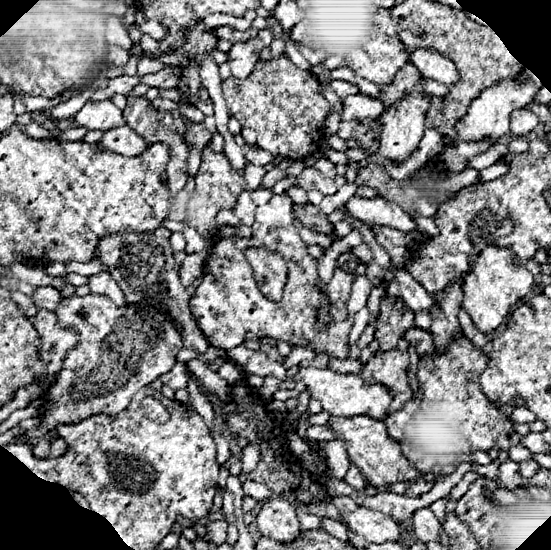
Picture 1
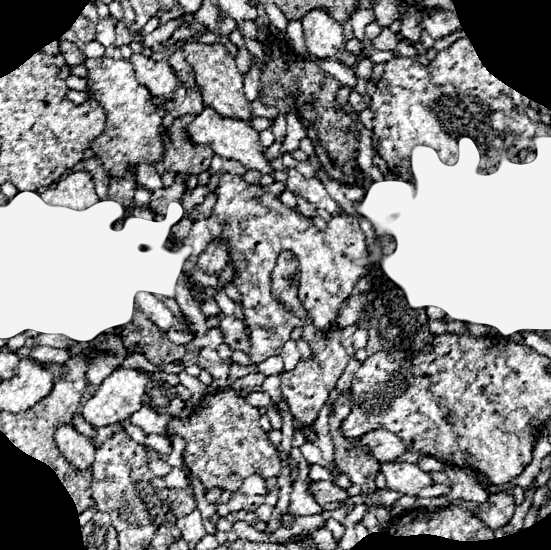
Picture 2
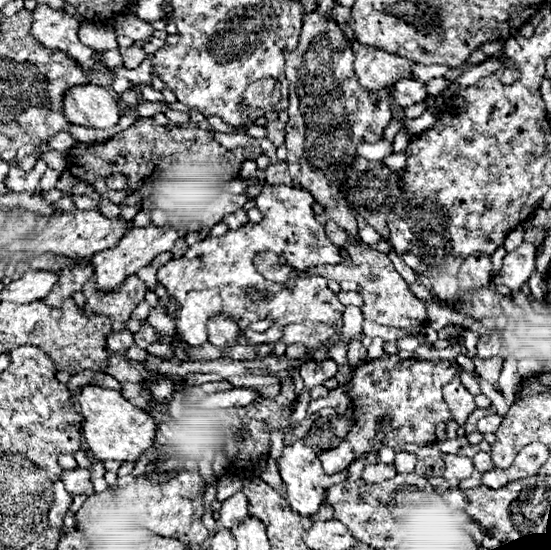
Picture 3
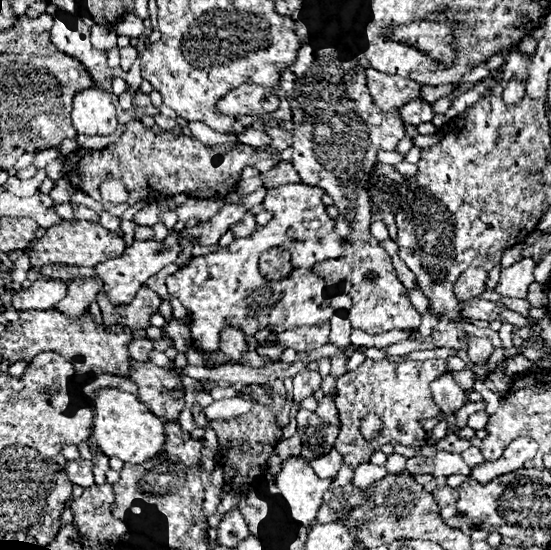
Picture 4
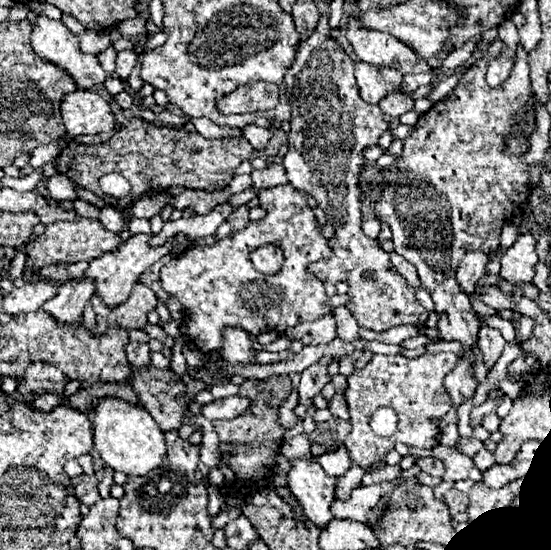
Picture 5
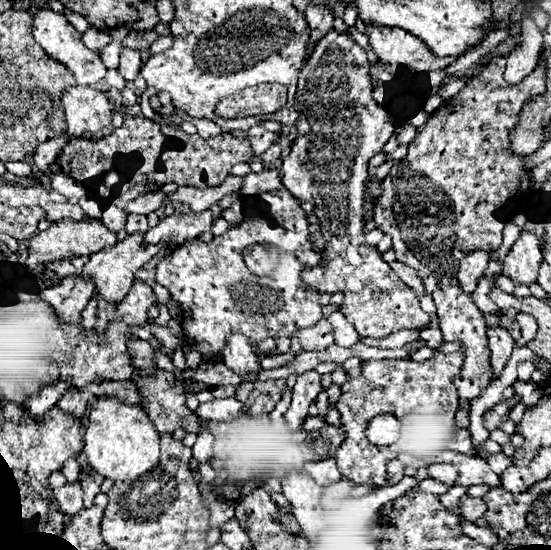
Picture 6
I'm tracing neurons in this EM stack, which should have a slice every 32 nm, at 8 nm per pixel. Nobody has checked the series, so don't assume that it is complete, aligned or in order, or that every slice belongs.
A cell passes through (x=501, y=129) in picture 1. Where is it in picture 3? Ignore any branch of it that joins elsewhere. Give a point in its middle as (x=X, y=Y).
(x=254, y=549)

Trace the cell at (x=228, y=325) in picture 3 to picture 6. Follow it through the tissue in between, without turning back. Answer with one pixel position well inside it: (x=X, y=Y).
(x=239, y=357)

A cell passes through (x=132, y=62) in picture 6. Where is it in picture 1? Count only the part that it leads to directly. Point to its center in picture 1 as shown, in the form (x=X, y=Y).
(x=216, y=532)

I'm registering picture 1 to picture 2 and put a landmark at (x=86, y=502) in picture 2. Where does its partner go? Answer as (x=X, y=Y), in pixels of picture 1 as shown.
(x=403, y=11)

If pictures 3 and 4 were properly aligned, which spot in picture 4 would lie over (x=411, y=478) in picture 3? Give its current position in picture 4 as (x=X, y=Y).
(x=402, y=475)

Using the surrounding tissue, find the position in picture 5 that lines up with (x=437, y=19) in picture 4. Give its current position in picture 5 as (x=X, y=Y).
(x=419, y=6)

